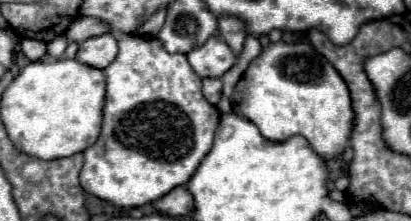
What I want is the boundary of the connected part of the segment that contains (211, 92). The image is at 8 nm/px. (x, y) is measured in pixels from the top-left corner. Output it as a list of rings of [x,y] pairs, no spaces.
[[[205,78],[203,80],[203,96],[211,102],[211,104],[217,104],[219,98],[221,98],[221,88],[223,88],[223,82],[219,78]]]

